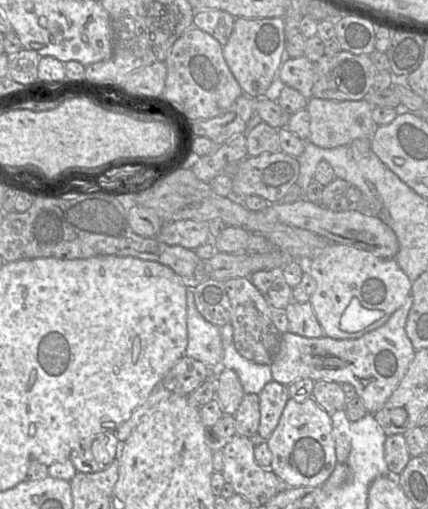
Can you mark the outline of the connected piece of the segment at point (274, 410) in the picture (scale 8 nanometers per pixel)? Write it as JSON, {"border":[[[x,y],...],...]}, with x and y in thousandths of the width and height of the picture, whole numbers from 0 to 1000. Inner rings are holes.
{"border":[[[640,747],[626,750],[605,772],[607,835],[603,853],[619,864],[645,843],[675,782],[671,758]]]}

